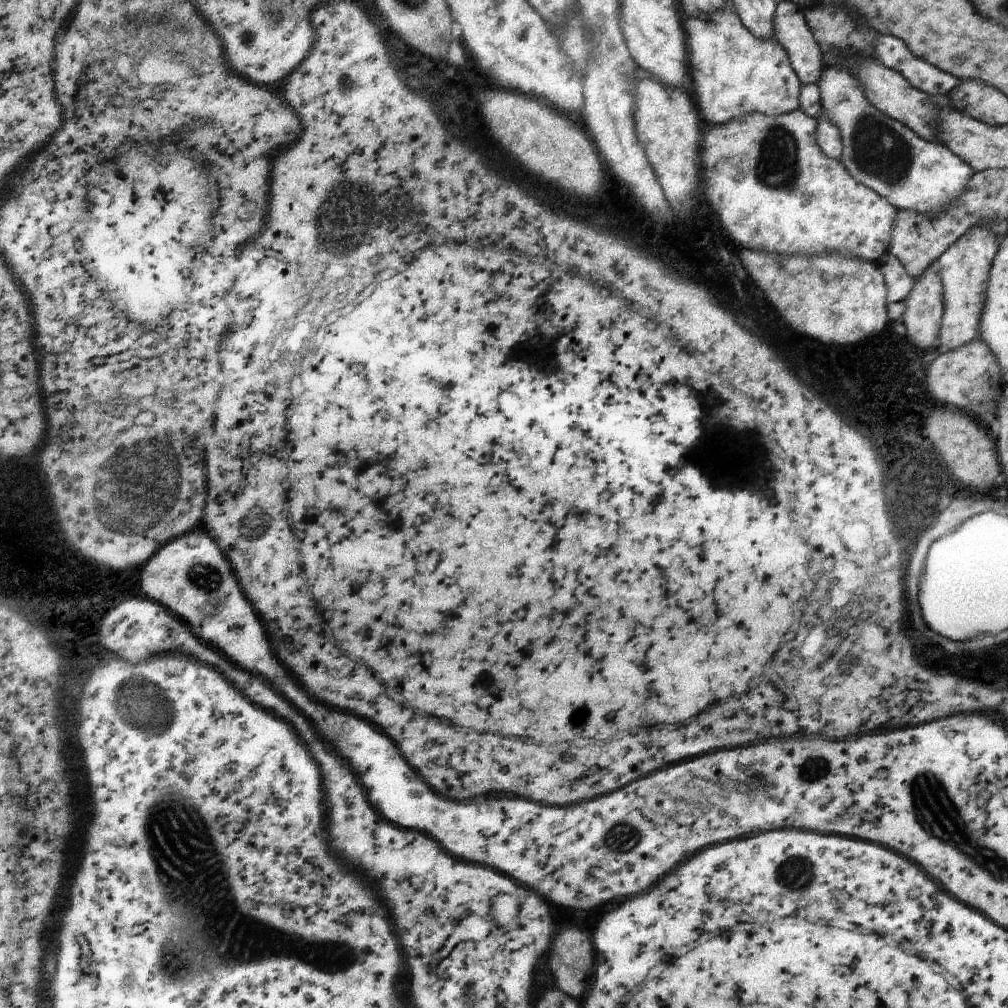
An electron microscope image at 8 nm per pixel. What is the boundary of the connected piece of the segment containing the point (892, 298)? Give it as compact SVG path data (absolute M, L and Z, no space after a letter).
M886 253L880 261L879 271L885 278L887 286L887 302L905 301L915 283L901 262L890 253Z

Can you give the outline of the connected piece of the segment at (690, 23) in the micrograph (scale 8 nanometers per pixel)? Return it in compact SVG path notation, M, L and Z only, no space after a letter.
M732 8L714 9L707 15L684 17L682 20L687 60L690 76L694 84L692 98L696 98L696 107L708 122L724 124L742 114L762 113L768 116L780 116L794 112L799 108L801 82L792 68L787 52L774 38L754 36L740 20Z

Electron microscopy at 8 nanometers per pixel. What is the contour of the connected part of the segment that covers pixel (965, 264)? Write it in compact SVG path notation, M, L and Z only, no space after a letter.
M972 227L966 231L942 256L938 258L938 276L943 284L944 312L939 328L939 342L953 348L964 347L970 341L980 339L979 320L983 313L986 289L989 285L991 266L999 249L999 238L988 227Z

